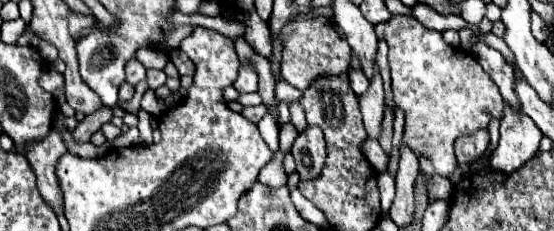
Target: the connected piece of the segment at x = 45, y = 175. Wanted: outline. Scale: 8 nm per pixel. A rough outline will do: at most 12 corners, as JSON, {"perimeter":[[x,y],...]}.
{"perimeter":[[56,129],[24,149],[40,195],[64,209],[56,163],[68,149]]}

